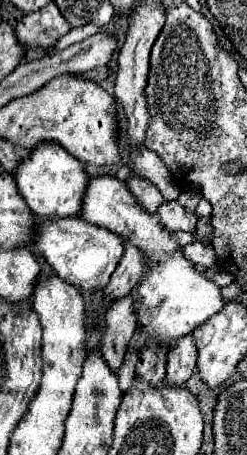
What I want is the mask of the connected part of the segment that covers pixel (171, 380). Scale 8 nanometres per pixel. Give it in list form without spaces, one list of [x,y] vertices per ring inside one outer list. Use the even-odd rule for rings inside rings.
[[[182,337],[178,341],[176,349],[170,349],[168,353],[168,365],[166,365],[166,385],[170,387],[184,387],[186,381],[192,377],[196,369],[196,347],[194,337]]]

